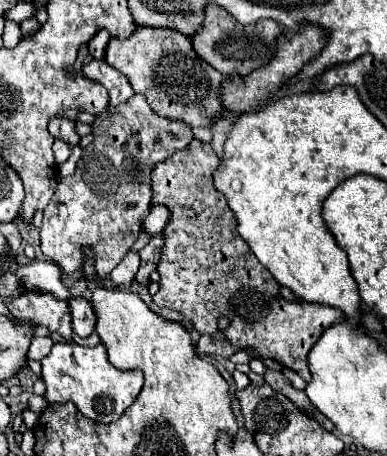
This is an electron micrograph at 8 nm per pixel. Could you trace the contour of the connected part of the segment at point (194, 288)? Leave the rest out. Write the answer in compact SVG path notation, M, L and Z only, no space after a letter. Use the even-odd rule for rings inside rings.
M193 139L185 149L173 153L165 161L157 163L151 171L151 199L153 203L161 203L169 209L171 217L167 227L161 231L163 235L163 251L157 263L159 271L159 291L153 295L153 303L159 307L167 307L171 311L181 313L185 319L193 323L199 333L217 333L219 319L227 317L229 327L223 331L225 339L237 349L255 349L259 355L277 361L279 365L293 369L305 381L311 379L307 369L307 353L317 343L321 333L343 319L343 313L327 307L315 305L307 301L285 301L279 295L279 283L271 277L271 273L257 261L249 245L237 233L235 215L227 207L227 199L213 187L211 173L219 167L219 157L215 155L209 143Z

